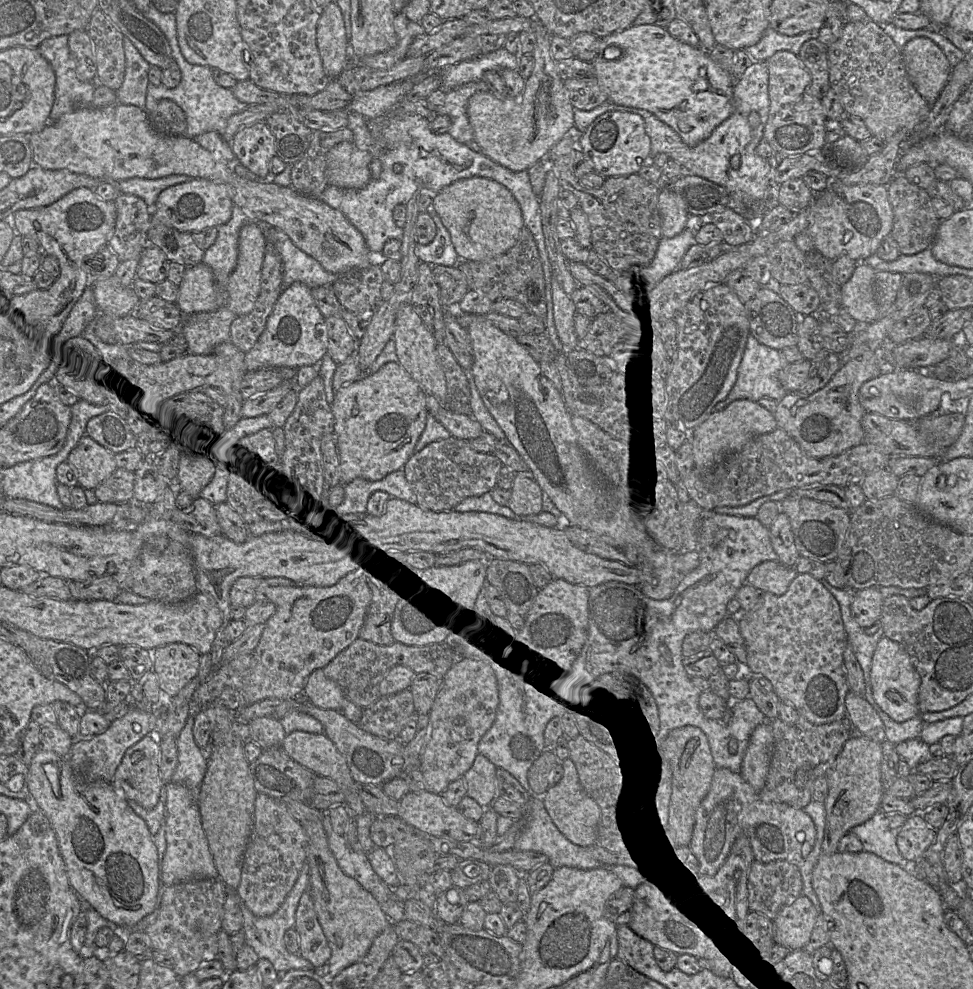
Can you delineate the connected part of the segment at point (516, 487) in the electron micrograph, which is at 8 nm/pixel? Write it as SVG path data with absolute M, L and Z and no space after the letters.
M524 472L516 473L508 507L519 518L536 515L542 511L542 492L534 479L528 478Z

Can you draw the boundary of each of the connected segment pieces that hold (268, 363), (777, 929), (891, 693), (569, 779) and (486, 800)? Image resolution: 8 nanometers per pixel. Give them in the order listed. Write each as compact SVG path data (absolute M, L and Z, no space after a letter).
M294 282L280 294L266 327L254 347L245 353L248 371L265 368L292 368L319 364L327 354L327 329L325 318L312 296L313 288L302 282Z
M805 895L784 905L772 919L773 941L787 949L801 950L810 939L818 913Z
M886 636L880 639L873 655L870 677L873 697L891 719L902 723L920 715L918 692L921 678L910 655L899 643Z
M570 758L562 762L563 778L548 788L543 802L554 824L572 843L579 846L591 846L598 843L598 828L601 821L601 809L597 801L583 788L575 762Z
M478 754L473 766L464 775L467 796L484 808L491 808L493 801L500 795L497 771L498 768L488 757Z

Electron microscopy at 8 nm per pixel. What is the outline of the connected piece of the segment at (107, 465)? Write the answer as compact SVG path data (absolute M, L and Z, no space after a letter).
M84 434L70 451L67 460L77 472L78 484L95 490L117 468L115 454Z

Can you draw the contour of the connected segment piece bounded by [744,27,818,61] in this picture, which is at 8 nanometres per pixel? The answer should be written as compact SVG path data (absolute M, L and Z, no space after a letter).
M768 27L758 43L744 50L753 61L766 61L780 50L787 50L799 56L801 46L813 38L818 39L818 31L807 31L799 35L787 36Z

